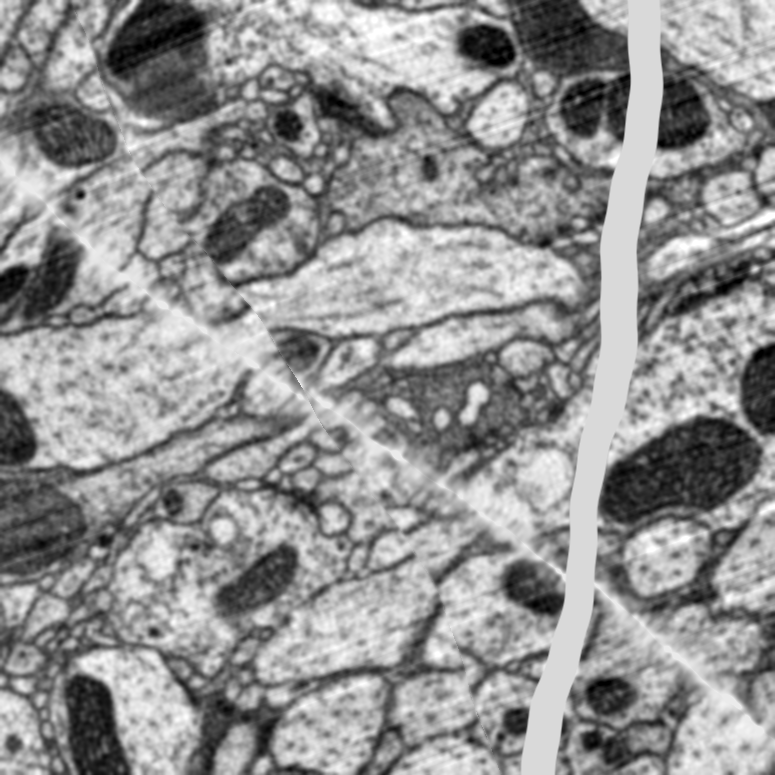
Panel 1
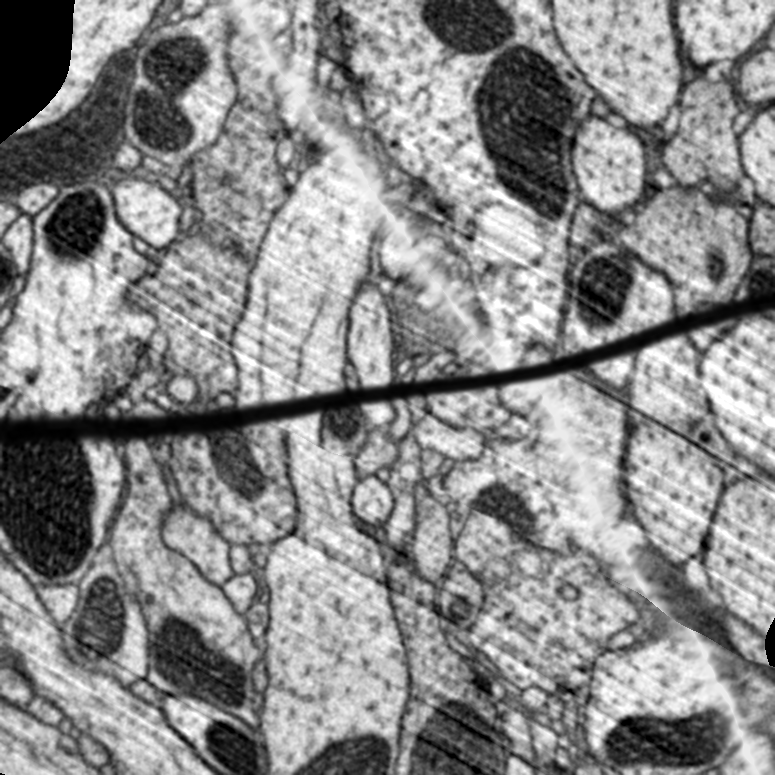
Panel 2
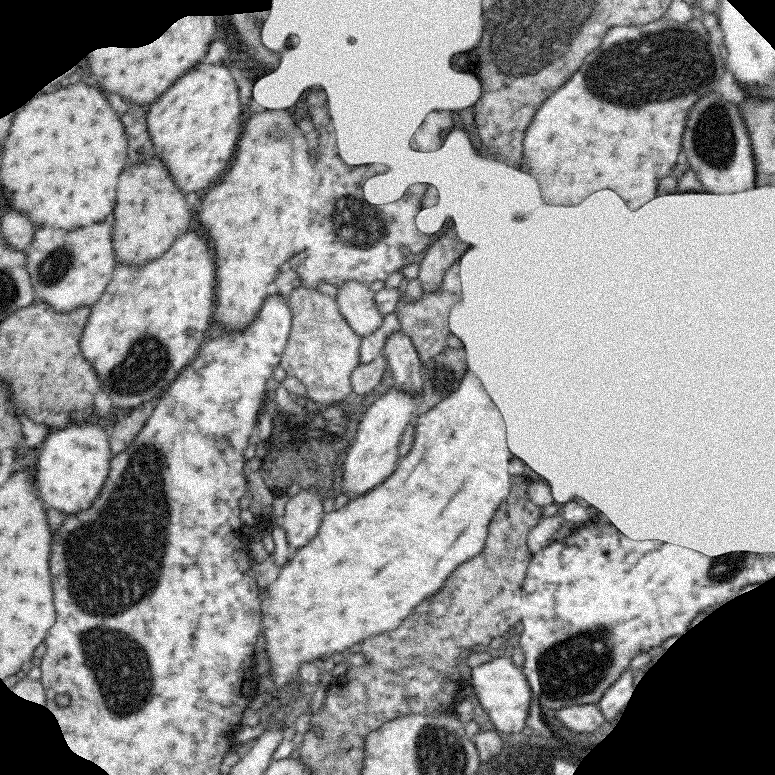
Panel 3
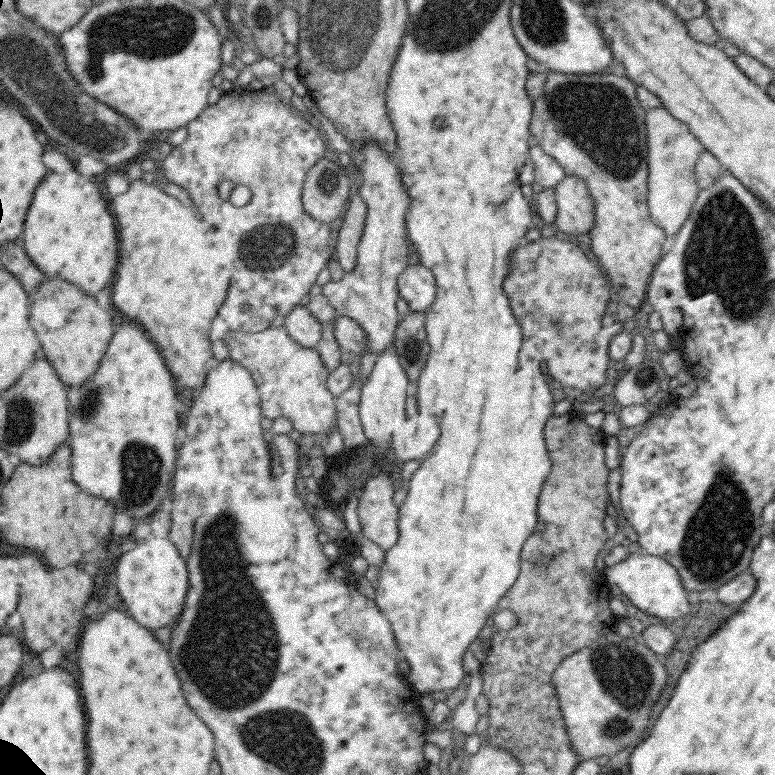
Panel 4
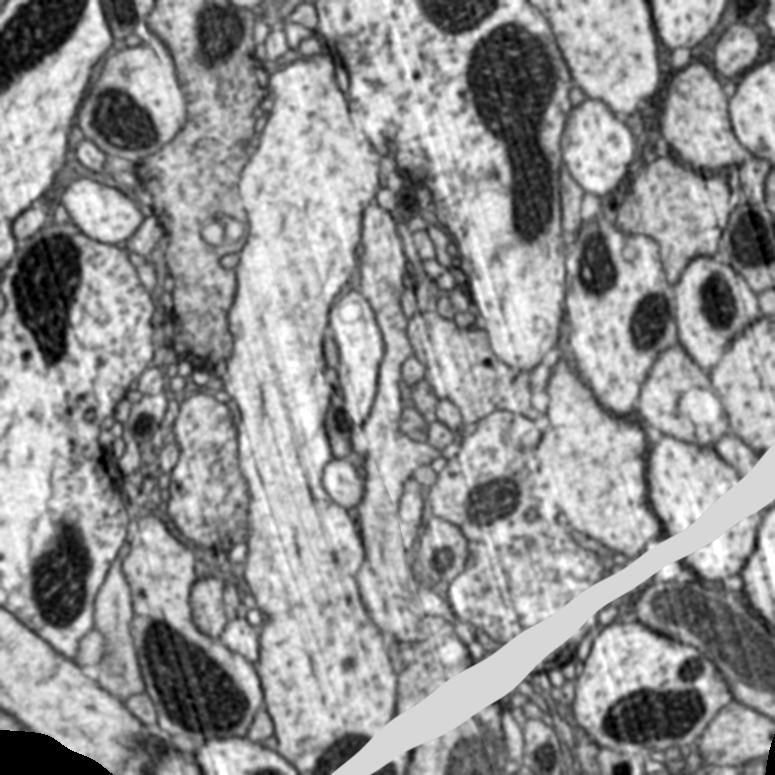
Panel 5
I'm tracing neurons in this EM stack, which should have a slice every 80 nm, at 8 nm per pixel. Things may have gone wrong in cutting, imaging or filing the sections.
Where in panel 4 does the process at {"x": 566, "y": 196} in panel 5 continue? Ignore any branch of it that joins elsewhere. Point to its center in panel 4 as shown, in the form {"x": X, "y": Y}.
{"x": 180, "y": 535}

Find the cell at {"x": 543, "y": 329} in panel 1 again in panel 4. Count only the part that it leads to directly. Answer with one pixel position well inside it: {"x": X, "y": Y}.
{"x": 413, "y": 432}

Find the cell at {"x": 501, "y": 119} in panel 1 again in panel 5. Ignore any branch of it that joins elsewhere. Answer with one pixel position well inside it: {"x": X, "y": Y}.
{"x": 104, "y": 214}

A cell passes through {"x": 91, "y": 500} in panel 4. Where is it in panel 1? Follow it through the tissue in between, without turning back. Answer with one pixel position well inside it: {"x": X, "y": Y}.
{"x": 625, "y": 677}

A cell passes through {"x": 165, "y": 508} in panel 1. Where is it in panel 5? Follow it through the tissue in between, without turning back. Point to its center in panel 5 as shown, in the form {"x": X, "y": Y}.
{"x": 443, "y": 552}

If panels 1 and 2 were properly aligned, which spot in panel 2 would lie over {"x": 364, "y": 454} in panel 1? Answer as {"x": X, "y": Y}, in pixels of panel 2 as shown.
{"x": 441, "y": 400}

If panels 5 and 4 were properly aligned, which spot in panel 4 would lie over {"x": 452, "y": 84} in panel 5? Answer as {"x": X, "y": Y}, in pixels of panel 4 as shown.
{"x": 292, "y": 653}

